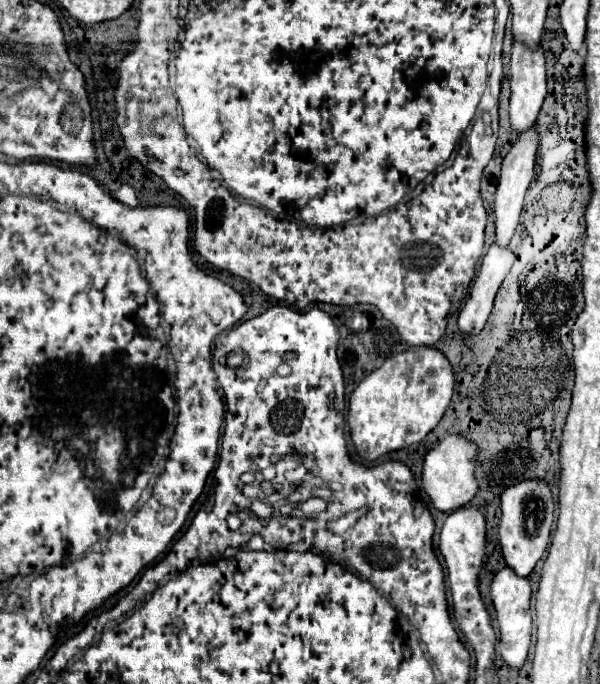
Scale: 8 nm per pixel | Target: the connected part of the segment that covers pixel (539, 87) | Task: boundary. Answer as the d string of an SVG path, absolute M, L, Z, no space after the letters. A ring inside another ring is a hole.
M514 40L512 44L512 60L510 60L510 124L516 132L530 128L540 112L540 106L546 96L546 68L544 68L544 50L528 48L526 44Z

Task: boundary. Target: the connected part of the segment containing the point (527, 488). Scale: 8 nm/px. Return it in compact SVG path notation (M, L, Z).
M526 478L508 486L502 492L502 520L500 520L500 546L504 560L520 576L528 576L536 562L546 552L550 530L554 524L554 496L552 488L542 478Z

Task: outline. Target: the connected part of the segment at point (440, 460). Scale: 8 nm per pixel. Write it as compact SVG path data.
M450 434L442 442L438 442L424 458L422 470L422 490L428 494L430 502L440 512L452 512L472 500L478 492L478 482L474 478L474 468L478 460L478 444L468 440L462 434Z

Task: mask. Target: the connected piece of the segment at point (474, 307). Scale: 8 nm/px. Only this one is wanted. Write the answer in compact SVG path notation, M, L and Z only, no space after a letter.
M490 244L488 252L484 254L484 258L480 262L478 276L470 290L470 298L458 318L458 328L462 332L478 334L484 328L484 324L490 316L492 304L494 304L496 292L498 292L500 284L504 282L504 278L508 276L514 260L516 258L514 258L514 252L510 246Z

